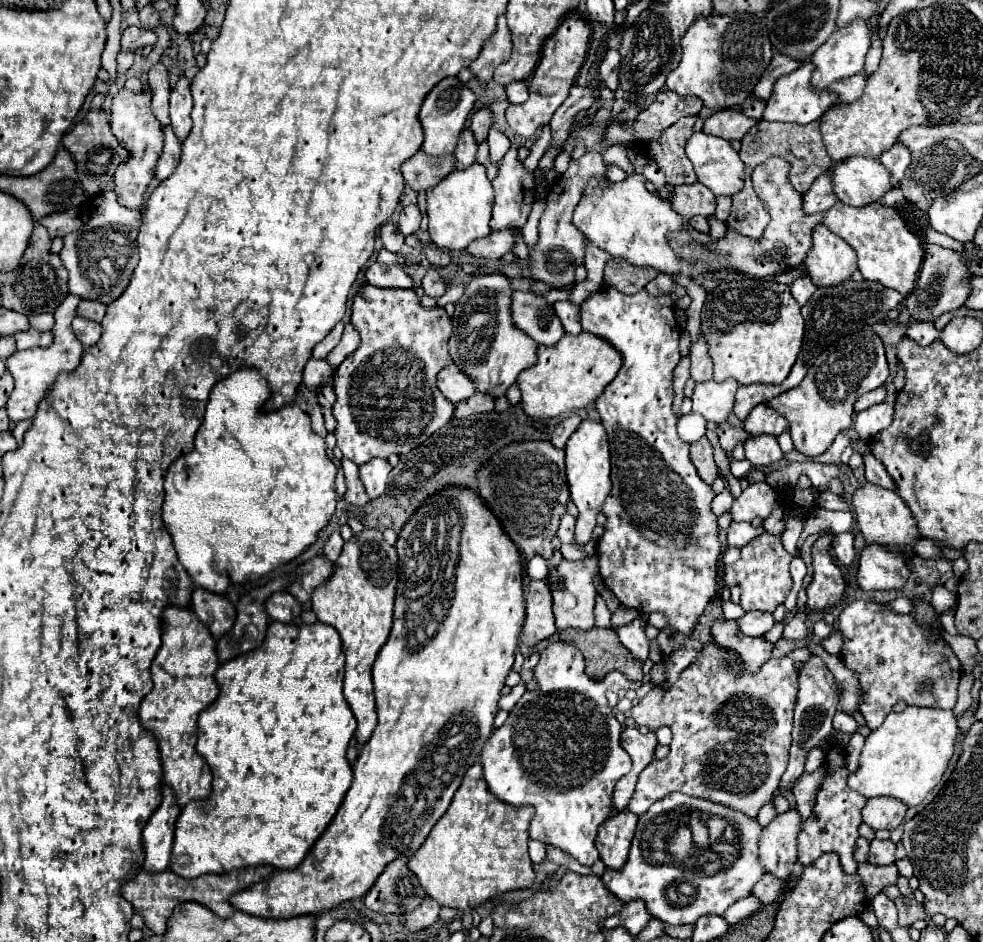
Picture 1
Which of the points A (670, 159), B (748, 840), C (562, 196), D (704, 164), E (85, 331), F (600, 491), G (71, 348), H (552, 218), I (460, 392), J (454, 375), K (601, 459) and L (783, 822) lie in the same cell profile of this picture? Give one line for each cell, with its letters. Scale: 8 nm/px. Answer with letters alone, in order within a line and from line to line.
A
B
C H
D
E
F K
G
I J
L

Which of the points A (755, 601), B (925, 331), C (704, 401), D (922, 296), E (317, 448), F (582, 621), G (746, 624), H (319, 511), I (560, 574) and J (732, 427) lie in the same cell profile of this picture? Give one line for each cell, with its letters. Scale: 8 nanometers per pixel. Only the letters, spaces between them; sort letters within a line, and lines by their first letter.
A
B
C
D
E H
F I
G
J

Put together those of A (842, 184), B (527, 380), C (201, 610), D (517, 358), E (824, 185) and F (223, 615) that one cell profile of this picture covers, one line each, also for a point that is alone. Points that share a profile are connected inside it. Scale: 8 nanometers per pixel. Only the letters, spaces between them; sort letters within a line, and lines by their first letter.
A
B
C F
D
E

